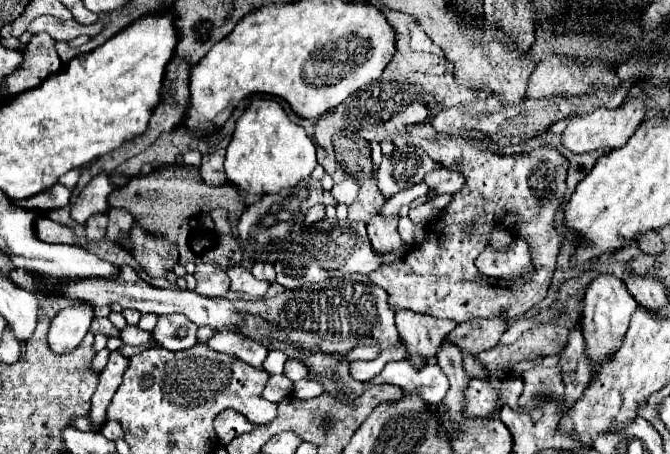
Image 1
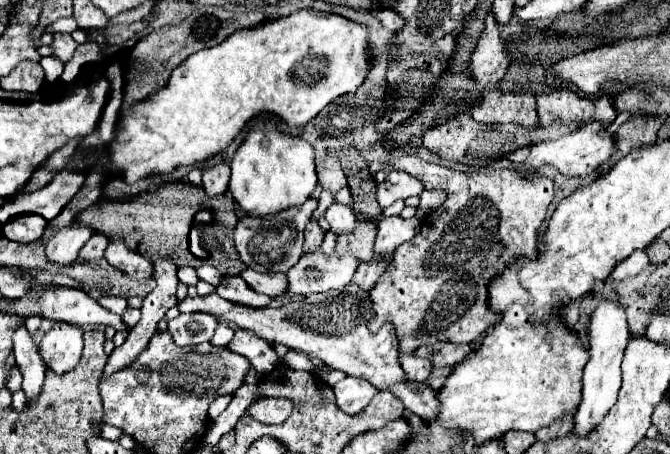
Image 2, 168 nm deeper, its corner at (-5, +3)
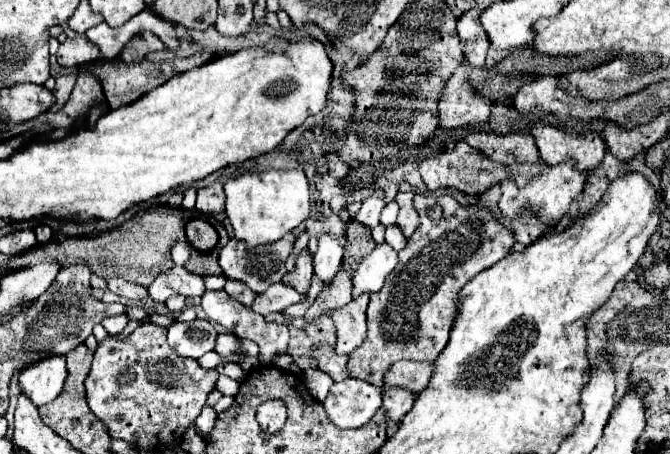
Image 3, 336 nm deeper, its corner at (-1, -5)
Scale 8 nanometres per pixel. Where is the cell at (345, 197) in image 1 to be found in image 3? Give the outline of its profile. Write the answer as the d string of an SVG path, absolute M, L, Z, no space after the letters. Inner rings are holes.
M320 234L318 250L314 254L314 274L324 282L330 284L334 274L338 272L344 256L344 246L340 244L338 236L334 234Z

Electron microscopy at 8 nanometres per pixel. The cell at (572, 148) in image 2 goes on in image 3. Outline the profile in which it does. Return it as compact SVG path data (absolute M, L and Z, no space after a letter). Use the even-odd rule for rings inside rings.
M564 160L564 162L556 164L556 166L548 166L538 176L532 176L526 182L524 188L518 188L514 178L504 178L504 182L500 182L500 188L502 188L500 210L502 210L504 216L516 218L520 214L520 210L530 208L532 212L536 212L542 218L542 222L546 222L550 226L556 226L562 220L562 216L568 214L568 206L576 198L576 194L584 190L584 184L588 180L586 176L588 176L586 172L580 172L576 168L574 160Z

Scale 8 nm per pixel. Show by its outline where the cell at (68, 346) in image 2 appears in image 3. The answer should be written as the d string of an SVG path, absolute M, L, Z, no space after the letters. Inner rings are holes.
M50 356L50 360L40 360L40 364L28 364L20 374L20 388L36 406L52 402L64 386L68 376L66 356Z

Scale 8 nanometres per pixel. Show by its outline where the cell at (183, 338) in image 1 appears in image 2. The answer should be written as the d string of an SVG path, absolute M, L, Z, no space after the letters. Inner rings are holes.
M192 312L192 314L180 314L178 318L170 320L168 332L172 334L178 346L194 346L194 344L212 340L216 326L218 322L212 314Z

